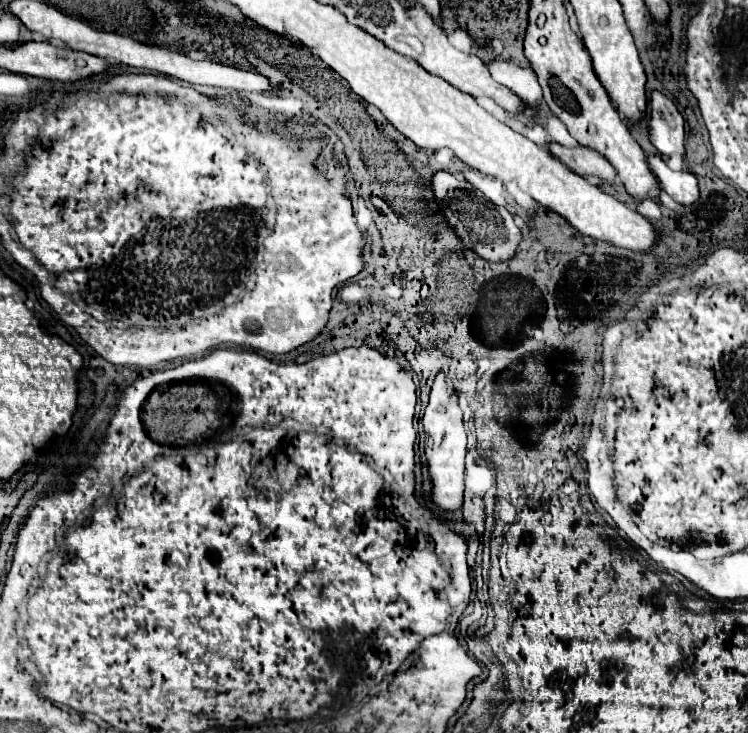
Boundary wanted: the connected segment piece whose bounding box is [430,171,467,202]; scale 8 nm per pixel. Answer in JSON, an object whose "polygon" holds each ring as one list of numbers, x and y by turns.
{"polygon":[[438,171,434,174,430,182,430,190,434,192,434,200,442,202,449,191,460,190,464,187,465,181,459,181,456,177,445,171]]}

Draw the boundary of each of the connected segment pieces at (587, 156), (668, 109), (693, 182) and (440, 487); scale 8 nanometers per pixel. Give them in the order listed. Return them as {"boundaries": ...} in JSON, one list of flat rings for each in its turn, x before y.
{"boundaries":[[[554,142,550,144,548,150,552,154,556,154,578,176,598,178,602,182,614,182,616,170,596,150,590,150,590,148,566,148,566,146,560,146,560,144,554,144]],[[662,92,650,94,650,140,656,146,656,150,664,156,680,154,684,158,684,154,686,154,686,150,684,150,684,118,678,112,676,104]],[[648,156,650,170,660,180,660,186,666,194,670,194,680,204,694,204,700,200,698,180,692,172,674,172,668,168,668,164,660,156]],[[440,372,430,390,430,402,424,410,424,432,426,432,426,464,432,480,430,500,436,508,444,512,462,510,464,504,464,456,466,456,466,432,462,428,462,410,458,402,450,400,450,392,446,386,446,376]]]}

